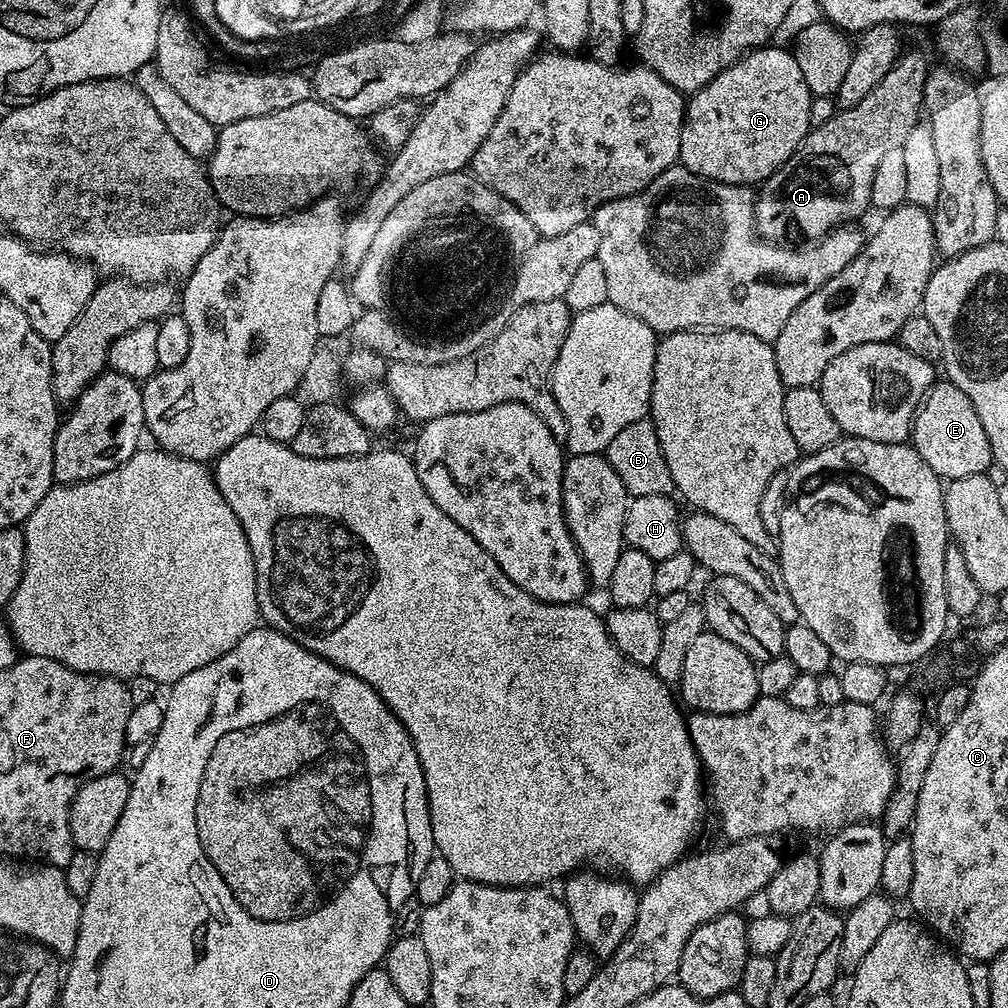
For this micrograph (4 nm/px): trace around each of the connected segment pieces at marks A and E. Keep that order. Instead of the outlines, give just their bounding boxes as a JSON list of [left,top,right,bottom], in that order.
[[752,51,930,242],[910,378,993,482]]

